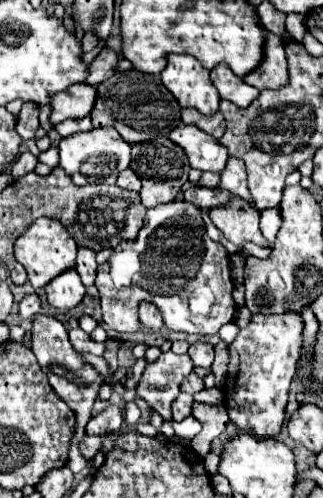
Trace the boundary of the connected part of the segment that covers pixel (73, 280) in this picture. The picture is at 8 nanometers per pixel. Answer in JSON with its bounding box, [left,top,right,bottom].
[46,269,86,311]

